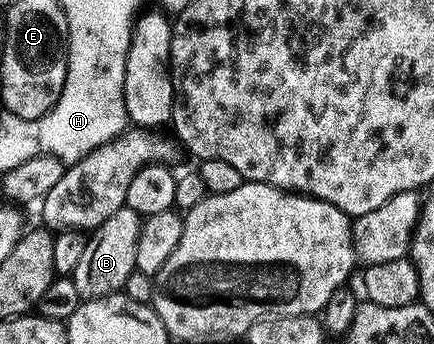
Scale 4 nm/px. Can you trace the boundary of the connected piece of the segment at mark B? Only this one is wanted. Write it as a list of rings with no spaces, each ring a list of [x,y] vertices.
[[[121,206],[104,224],[100,224],[86,239],[84,256],[80,256],[80,264],[76,264],[72,275],[76,284],[76,292],[80,292],[83,300],[106,298],[110,294],[125,291],[128,276],[132,276],[136,264],[136,240],[140,236],[142,215],[132,212],[132,208]]]

